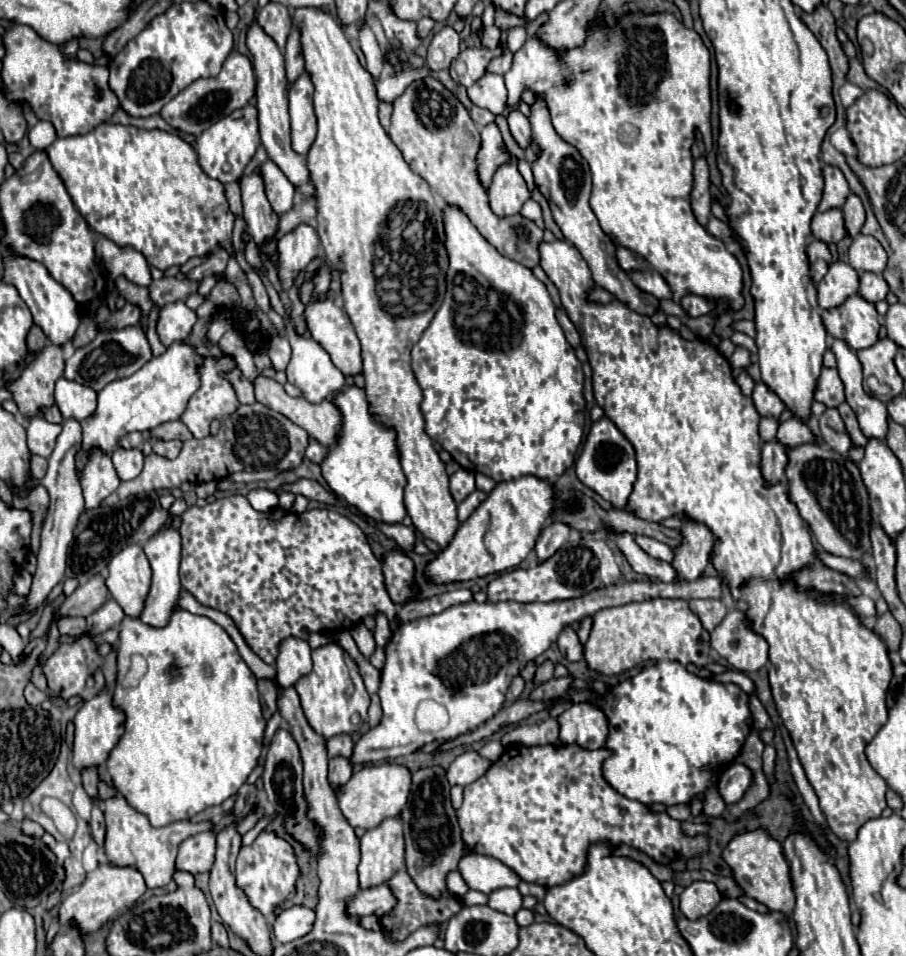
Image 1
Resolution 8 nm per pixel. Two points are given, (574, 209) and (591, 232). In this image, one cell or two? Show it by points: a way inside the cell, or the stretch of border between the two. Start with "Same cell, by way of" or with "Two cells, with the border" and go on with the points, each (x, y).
Same cell, by way of (575, 227)

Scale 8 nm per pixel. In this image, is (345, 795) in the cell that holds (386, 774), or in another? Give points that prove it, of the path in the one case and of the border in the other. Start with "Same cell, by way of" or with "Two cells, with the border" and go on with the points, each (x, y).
Same cell, by way of (365, 783)

